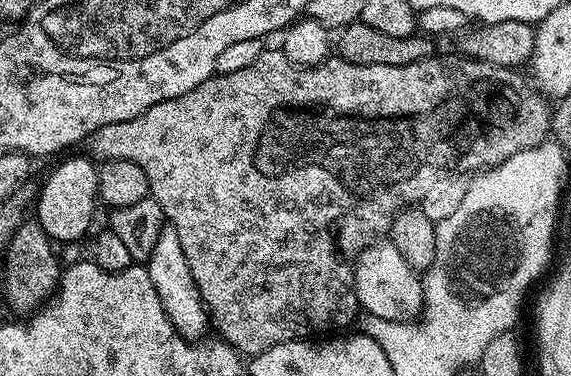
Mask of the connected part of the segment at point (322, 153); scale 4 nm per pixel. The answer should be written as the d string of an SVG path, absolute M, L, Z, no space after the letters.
M264 48L253 64L237 72L214 73L209 80L197 84L197 88L181 96L173 96L173 100L161 100L161 104L153 104L153 108L141 112L141 116L133 116L133 120L121 120L117 124L97 128L97 132L85 139L86 153L100 163L129 160L145 172L150 197L161 204L164 219L177 232L177 240L181 240L181 249L185 252L193 284L197 284L199 298L207 309L210 325L219 333L216 335L240 355L254 356L273 348L273 344L298 342L328 332L343 332L354 320L355 313L361 310L355 291L353 260L372 242L390 231L400 210L421 203L426 194L436 189L437 180L444 176L463 172L459 170L482 172L499 166L509 160L509 156L517 156L517 152L548 141L551 133L552 107L548 99L524 75L523 79L518 69L498 67L497 64L466 56L437 57L423 58L403 67L390 67L389 64L353 64L340 56L328 56L316 66L295 66L283 55L282 49Z

